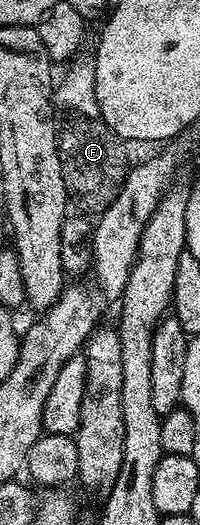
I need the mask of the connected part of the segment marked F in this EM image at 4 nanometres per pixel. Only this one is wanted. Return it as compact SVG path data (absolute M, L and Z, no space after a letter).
M77 116L69 127L60 131L57 139L63 180L72 205L89 216L100 216L115 200L131 169L129 150L124 138L97 116Z

